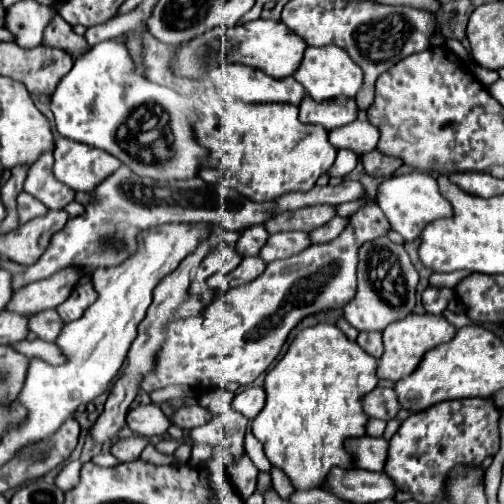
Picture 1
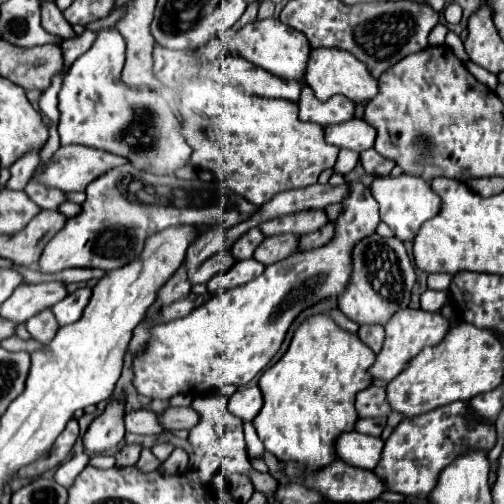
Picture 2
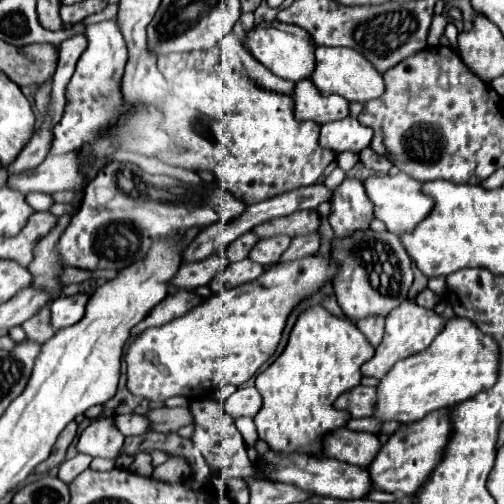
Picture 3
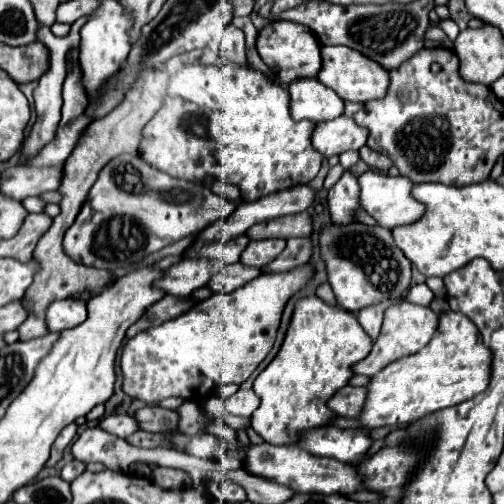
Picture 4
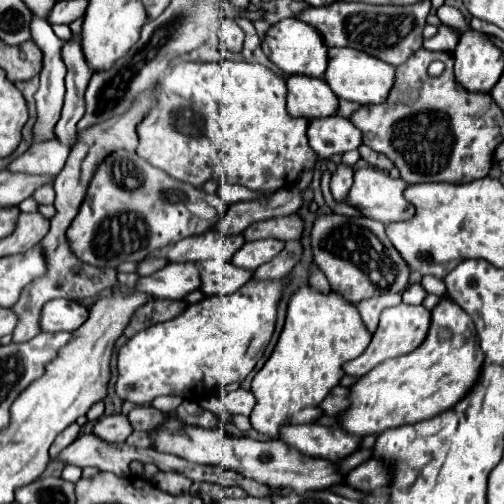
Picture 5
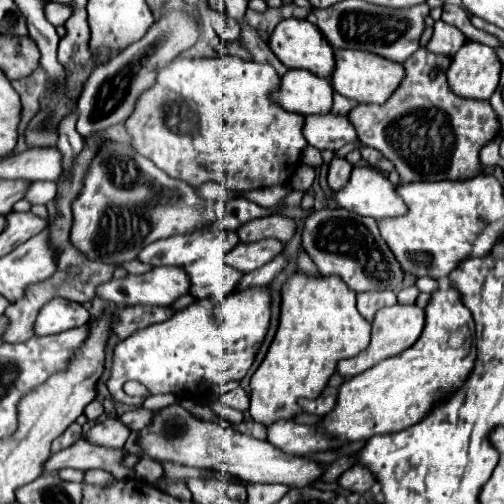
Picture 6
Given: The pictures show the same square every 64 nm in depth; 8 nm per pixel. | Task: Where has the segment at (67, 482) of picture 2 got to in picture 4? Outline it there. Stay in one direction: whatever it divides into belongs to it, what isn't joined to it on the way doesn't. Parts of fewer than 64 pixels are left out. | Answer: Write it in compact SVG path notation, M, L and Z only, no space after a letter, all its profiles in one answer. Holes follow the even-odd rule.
M72 460L72 462L68 462L64 468L62 468L62 478L66 480L66 482L72 482L72 480L76 480L82 472L84 472L84 464L82 462L78 462L78 460Z

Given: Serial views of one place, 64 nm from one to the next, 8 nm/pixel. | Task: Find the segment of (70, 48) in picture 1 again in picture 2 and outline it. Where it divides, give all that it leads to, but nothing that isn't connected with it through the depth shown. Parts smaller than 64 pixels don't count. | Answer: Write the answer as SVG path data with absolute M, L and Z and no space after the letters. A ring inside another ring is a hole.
M42 2L42 28L50 34L62 36L64 40L76 36L72 26L64 20L62 12L58 10L58 6L54 2Z

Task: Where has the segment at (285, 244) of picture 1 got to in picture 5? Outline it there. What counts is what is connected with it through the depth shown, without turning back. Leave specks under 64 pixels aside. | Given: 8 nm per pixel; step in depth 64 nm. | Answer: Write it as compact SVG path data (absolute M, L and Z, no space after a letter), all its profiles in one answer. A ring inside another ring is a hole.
M256 240L256 242L246 242L234 256L232 264L244 270L256 270L258 266L270 262L280 250L284 248L282 240Z

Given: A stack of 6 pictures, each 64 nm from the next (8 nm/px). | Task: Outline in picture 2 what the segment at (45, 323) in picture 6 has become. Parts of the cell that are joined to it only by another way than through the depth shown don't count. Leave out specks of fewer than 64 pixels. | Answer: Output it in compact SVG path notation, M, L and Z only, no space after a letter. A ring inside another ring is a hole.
M80 288L74 294L68 294L64 300L56 302L50 310L56 316L58 326L66 326L66 324L72 324L72 322L80 320L88 300L90 300L90 288Z

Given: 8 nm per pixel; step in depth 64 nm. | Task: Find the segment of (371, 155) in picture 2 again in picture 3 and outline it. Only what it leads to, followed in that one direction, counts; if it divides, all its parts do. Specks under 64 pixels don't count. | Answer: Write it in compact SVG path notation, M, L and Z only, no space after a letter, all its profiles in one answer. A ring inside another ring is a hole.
M364 148L364 150L360 152L360 160L362 160L362 164L364 164L366 168L370 168L370 170L374 170L374 172L378 172L378 174L388 174L388 170L392 168L392 162L390 162L386 156L376 154L372 148Z

